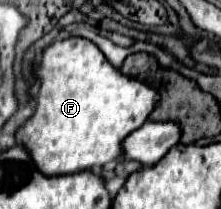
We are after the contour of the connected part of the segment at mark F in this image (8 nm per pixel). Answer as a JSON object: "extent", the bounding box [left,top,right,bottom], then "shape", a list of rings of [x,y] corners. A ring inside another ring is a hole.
{"extent":[16,38,158,176],"shape":[[[84,38],[56,40],[48,48],[44,48],[40,64],[34,66],[34,76],[40,82],[36,108],[34,114],[16,130],[16,144],[22,144],[24,150],[32,154],[36,168],[48,176],[74,174],[94,166],[100,168],[110,160],[122,158],[120,142],[148,120],[148,114],[158,102],[158,94],[150,86],[124,76],[104,58],[104,54],[92,42]]]}

